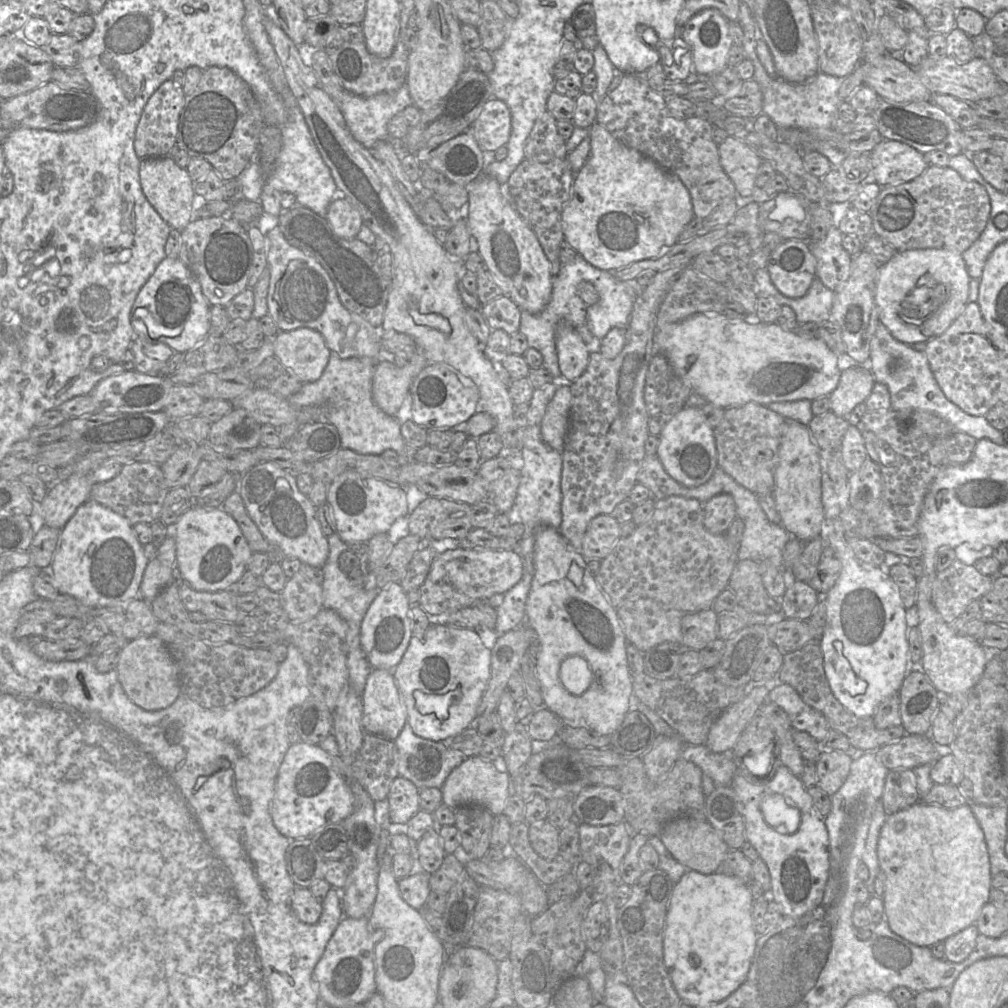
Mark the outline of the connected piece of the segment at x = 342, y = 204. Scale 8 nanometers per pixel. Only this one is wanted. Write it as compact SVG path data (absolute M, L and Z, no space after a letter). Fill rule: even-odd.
M345 197L331 201L326 219L334 233L344 239L356 238L363 225L360 212Z

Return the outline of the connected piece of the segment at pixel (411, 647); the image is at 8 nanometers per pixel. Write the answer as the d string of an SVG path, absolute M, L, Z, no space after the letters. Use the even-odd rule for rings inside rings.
M431 624L423 636L413 635L398 665L392 670L401 699L407 710L407 723L414 734L443 742L472 726L476 711L490 678L491 650L472 629L448 624Z

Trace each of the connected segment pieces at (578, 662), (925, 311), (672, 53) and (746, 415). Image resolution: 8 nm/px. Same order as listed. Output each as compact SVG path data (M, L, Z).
M573 655L562 661L560 680L570 694L580 696L590 687L593 673L584 658Z
M938 248L899 251L879 268L875 291L879 322L904 344L932 340L964 310L969 302L969 284L962 253Z
M682 36L673 39L672 47L666 45L662 56L665 75L671 81L684 81L693 70L692 52Z
M754 402L725 409L721 422L713 428L718 467L754 494L772 492L786 423L781 415Z

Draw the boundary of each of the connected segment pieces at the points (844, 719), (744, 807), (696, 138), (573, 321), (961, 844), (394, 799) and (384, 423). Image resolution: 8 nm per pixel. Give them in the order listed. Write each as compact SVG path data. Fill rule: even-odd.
M818 641L809 642L800 649L784 654L783 663L776 680L781 684L791 686L805 704L821 713L826 719L830 730L844 734L854 751L875 752L882 746L898 741L906 734L902 724L897 727L879 730L874 725L873 717L856 717L842 706L829 687L823 668L823 655Z
M781 764L768 781L749 783L737 772L731 786L737 797L738 811L743 816L745 838L766 864L770 879L770 900L781 908L784 917L800 918L822 901L829 875L829 835L824 818L816 811L812 798L799 777ZM768 796L783 796L801 815L798 830L794 834L780 834L769 827L761 814L760 805Z
M625 73L618 87L607 93L598 104L596 122L623 144L652 158L661 167L677 175L690 193L694 216L704 219L724 198L737 195L735 185L720 164L718 145L713 140L713 125L697 116L687 119L673 117L665 98L650 87L644 74Z
M578 254L572 263L561 264L559 275L553 278L551 299L540 313L531 314L521 310L519 331L526 337L528 346L538 350L543 356L542 367L547 369L554 379L558 379L562 375L555 341L558 322L569 322L585 343L592 342L593 337L601 341L612 328L628 327L634 302L642 290L636 279L621 281L611 272L594 267ZM581 281L588 281L594 285L599 294L597 303L587 306L580 298L577 286Z
M918 801L886 817L881 828L878 861L885 878L883 904L890 929L920 946L930 947L976 923L983 906L989 902L991 886L990 861L984 833L969 805L945 808Z
M397 777L393 780L387 801L389 816L394 825L405 825L421 808L420 789L410 780Z
M331 352L321 377L314 382L303 383L301 389L287 400L294 408L327 406L326 420L338 430L342 449L365 455L381 455L390 449L405 457L406 443L400 431L401 418L385 414L373 401L372 380L376 363L369 358L342 359Z

